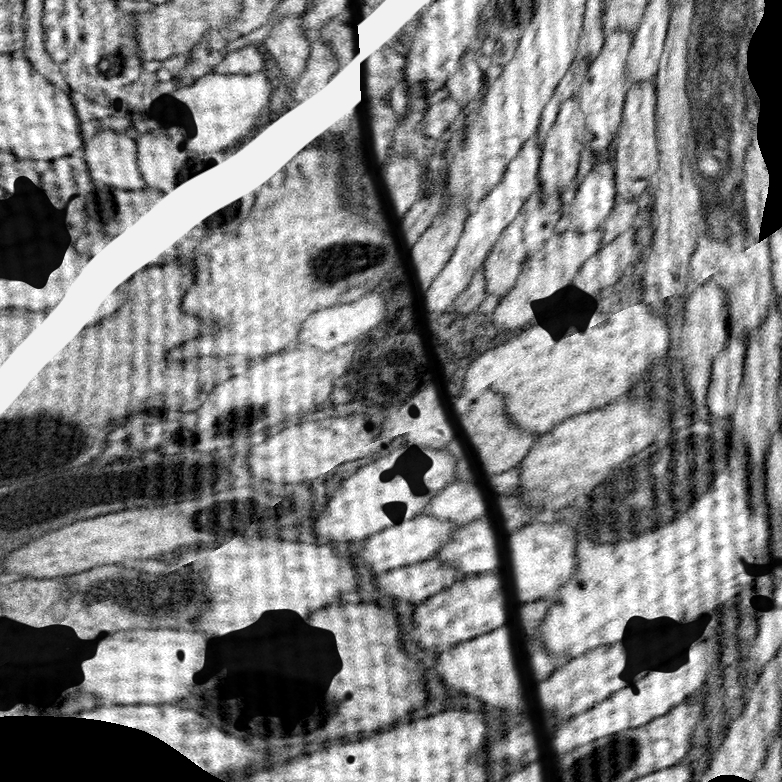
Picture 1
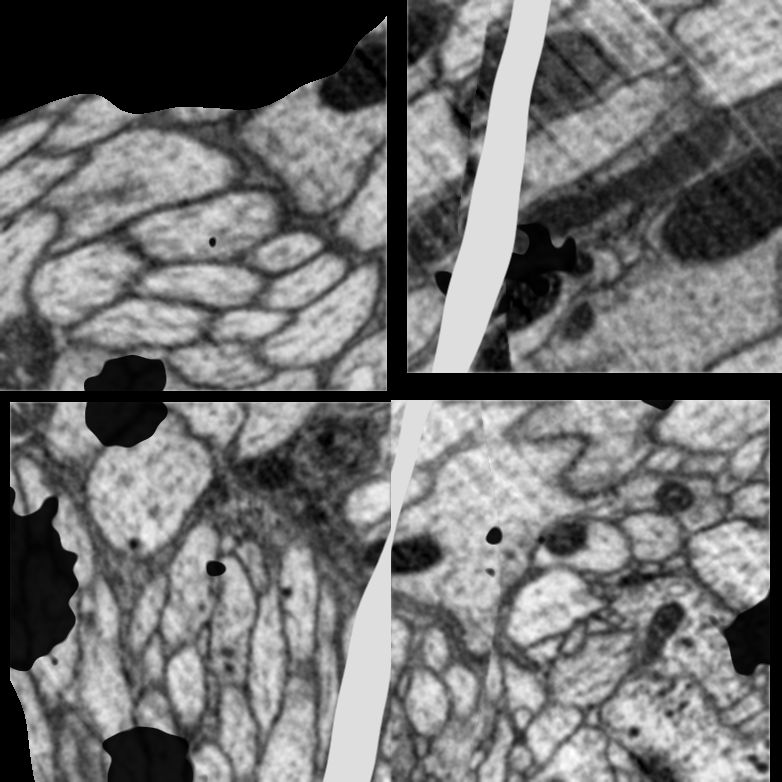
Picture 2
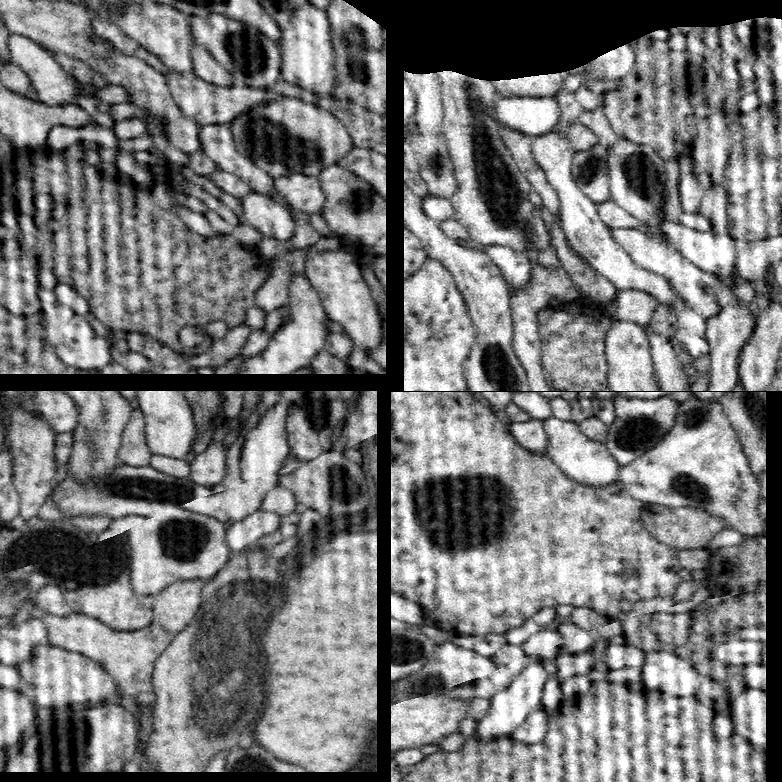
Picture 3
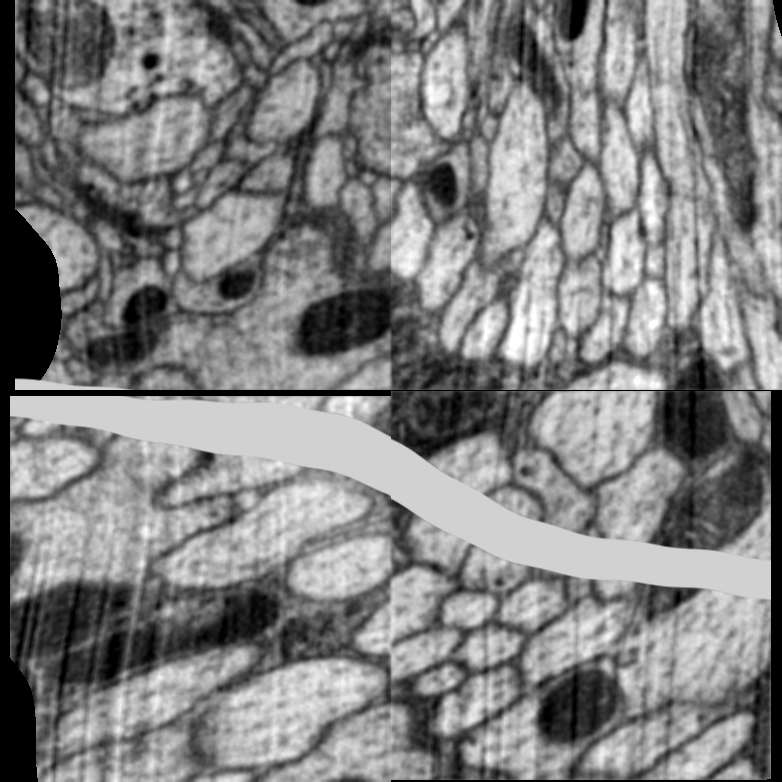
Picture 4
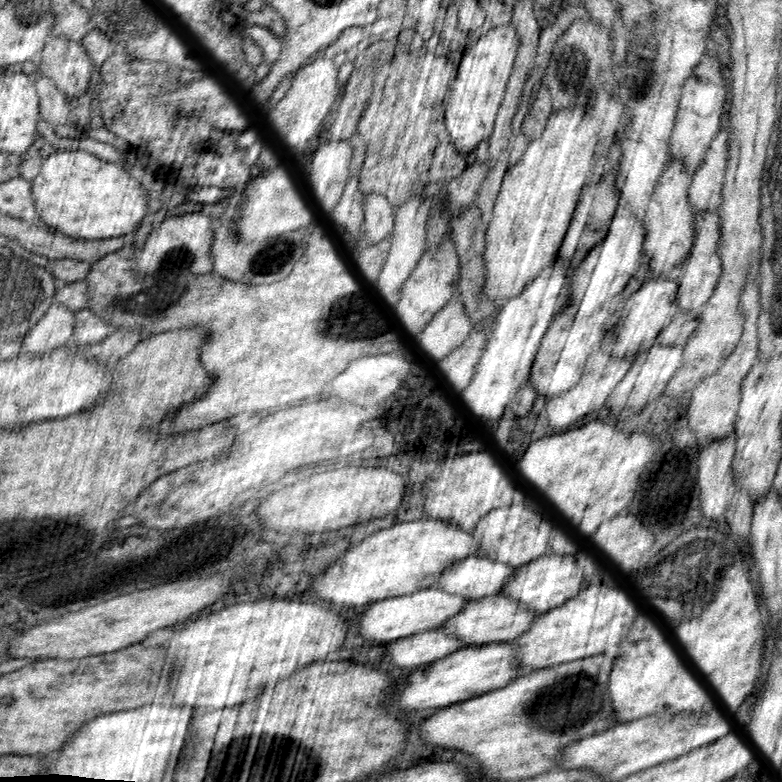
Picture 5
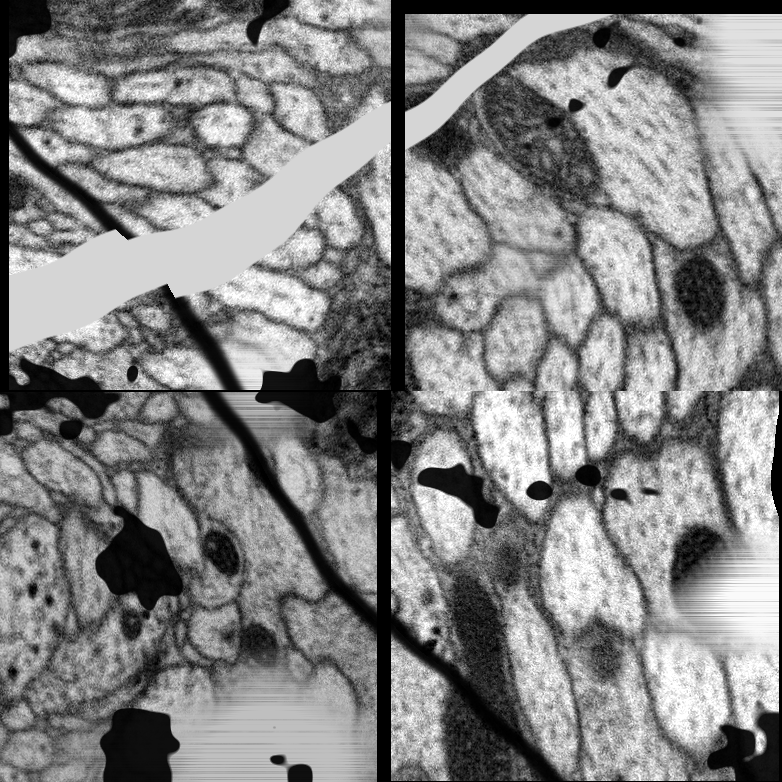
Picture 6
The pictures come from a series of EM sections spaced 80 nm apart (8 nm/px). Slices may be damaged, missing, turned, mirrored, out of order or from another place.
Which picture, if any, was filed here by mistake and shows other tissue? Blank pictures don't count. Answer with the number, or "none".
3

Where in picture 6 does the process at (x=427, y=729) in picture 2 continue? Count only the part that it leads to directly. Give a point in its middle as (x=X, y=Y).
(x=181, y=368)

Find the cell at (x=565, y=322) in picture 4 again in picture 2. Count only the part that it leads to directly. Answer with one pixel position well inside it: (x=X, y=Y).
(x=236, y=606)

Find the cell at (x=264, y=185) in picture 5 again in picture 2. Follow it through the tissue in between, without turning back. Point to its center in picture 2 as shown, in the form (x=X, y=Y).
(x=548, y=606)

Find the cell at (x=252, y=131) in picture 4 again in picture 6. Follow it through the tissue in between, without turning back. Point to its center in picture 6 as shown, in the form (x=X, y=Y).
(x=60, y=471)

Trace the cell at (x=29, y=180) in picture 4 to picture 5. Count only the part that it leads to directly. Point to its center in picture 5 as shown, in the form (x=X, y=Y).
(x=56, y=110)

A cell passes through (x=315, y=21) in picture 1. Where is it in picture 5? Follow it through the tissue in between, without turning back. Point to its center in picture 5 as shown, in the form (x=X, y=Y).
(x=353, y=98)

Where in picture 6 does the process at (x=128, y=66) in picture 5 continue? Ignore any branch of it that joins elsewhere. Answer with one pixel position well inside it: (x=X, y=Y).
(x=129, y=637)

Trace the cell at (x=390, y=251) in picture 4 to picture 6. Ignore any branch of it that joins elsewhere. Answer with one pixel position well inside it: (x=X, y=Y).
(x=197, y=410)

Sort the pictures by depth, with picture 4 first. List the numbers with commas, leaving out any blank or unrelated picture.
4, 5, 6, 1, 2

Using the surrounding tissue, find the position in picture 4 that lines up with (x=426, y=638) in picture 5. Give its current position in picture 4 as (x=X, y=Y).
(x=452, y=664)

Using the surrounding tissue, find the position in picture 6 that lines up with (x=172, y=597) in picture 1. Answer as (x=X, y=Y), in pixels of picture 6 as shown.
(x=607, y=636)

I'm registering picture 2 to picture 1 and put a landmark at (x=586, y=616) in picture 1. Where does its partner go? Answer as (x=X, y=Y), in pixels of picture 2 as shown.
(x=27, y=238)

